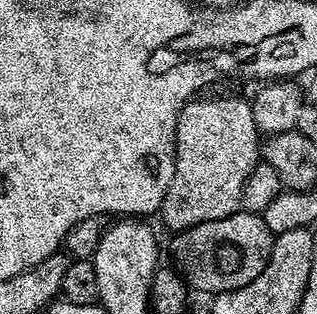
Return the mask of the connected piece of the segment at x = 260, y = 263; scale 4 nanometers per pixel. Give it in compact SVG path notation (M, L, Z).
M238 210L221 220L205 221L180 231L173 248L178 269L188 287L214 296L235 291L252 283L264 271L272 255L274 234L265 225L262 215Z

